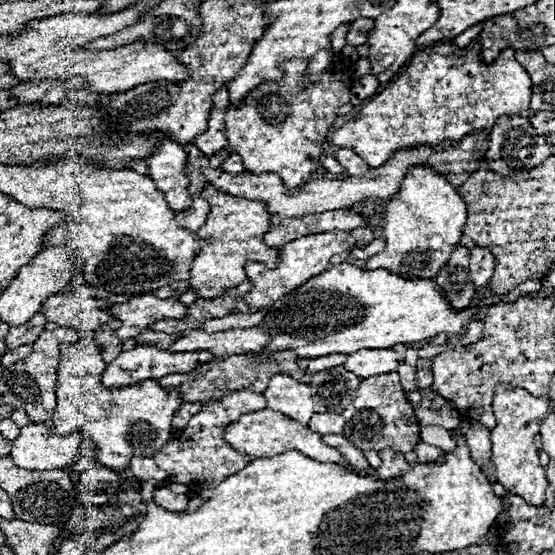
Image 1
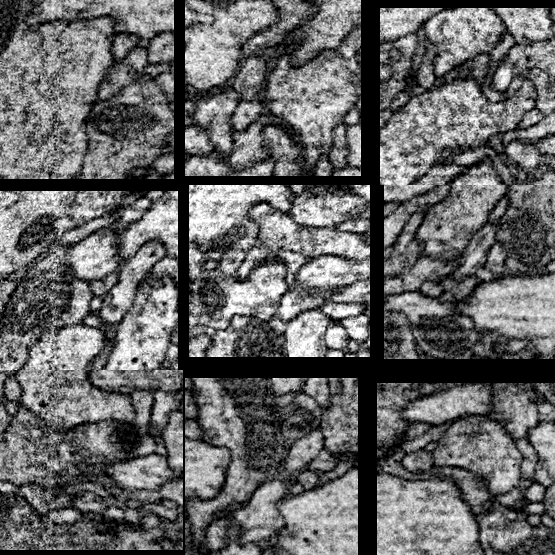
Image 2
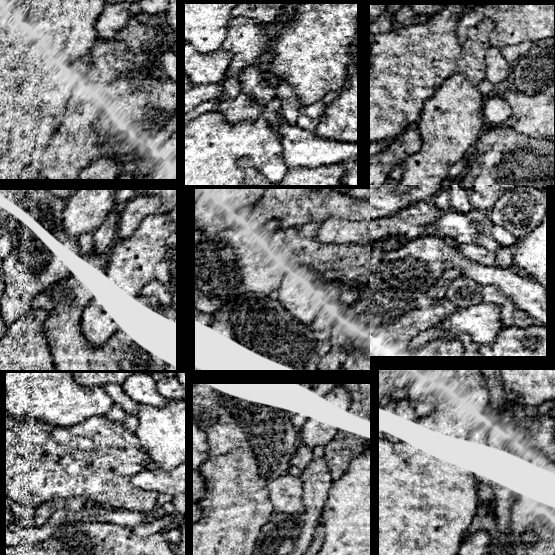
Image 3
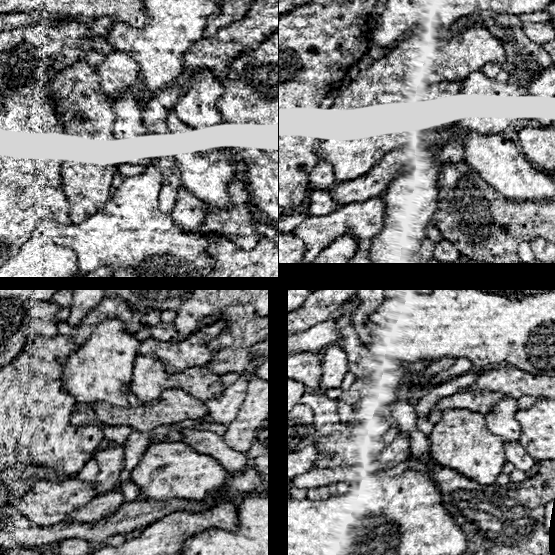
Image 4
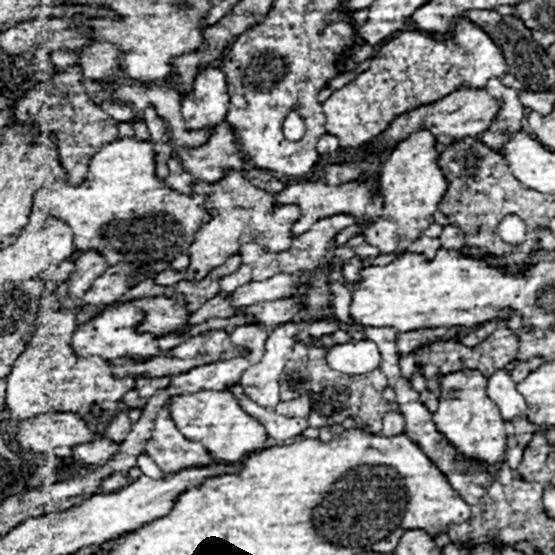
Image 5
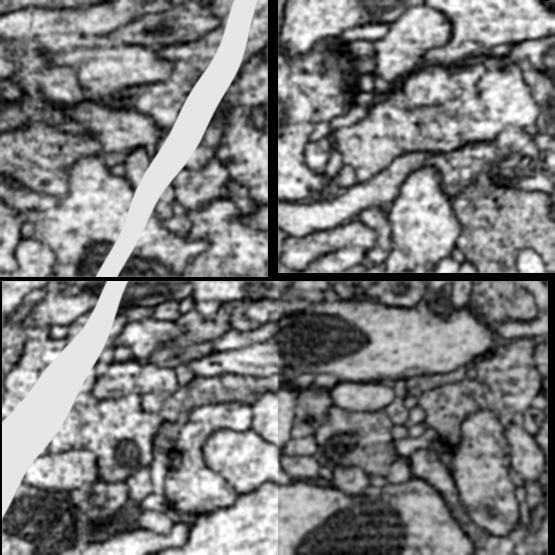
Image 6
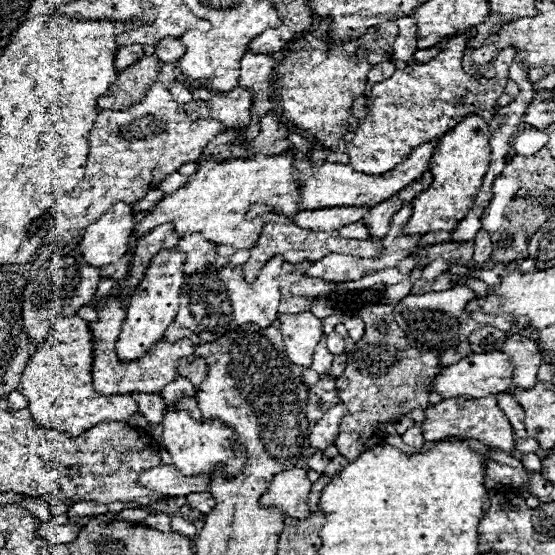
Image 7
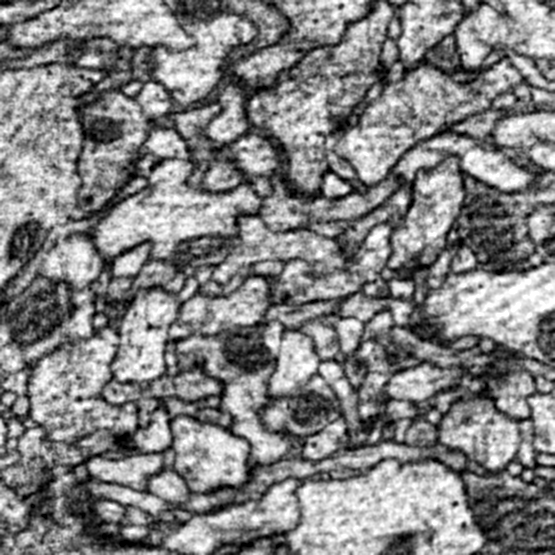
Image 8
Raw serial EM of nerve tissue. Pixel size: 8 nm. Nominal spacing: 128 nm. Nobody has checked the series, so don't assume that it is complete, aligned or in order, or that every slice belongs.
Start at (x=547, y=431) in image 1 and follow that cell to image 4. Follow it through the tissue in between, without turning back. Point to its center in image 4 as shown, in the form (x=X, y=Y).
(x=501, y=421)

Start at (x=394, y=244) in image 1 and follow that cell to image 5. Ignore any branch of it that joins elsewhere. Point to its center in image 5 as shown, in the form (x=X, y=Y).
(x=412, y=182)

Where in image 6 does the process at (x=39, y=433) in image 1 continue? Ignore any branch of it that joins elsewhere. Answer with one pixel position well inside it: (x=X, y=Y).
(x=78, y=468)

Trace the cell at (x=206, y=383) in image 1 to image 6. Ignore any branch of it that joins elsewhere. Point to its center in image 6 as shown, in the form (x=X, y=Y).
(x=169, y=405)

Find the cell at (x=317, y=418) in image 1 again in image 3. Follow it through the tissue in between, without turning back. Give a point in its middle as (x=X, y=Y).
(x=322, y=428)

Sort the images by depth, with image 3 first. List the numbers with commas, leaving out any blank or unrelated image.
3, 7, 2, 8, 4, 5, 6, 1

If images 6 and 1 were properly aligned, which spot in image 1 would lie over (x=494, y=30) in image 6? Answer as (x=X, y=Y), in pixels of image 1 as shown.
(x=485, y=0)

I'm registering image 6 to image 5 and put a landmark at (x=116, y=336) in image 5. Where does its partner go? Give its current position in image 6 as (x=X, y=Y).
(x=136, y=372)

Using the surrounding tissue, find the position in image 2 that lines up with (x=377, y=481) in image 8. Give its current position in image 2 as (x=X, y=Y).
(x=349, y=494)

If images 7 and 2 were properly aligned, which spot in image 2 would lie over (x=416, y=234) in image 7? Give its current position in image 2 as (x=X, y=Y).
(x=437, y=236)

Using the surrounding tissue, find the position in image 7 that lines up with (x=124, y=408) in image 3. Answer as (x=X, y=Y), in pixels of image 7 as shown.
(x=149, y=407)

